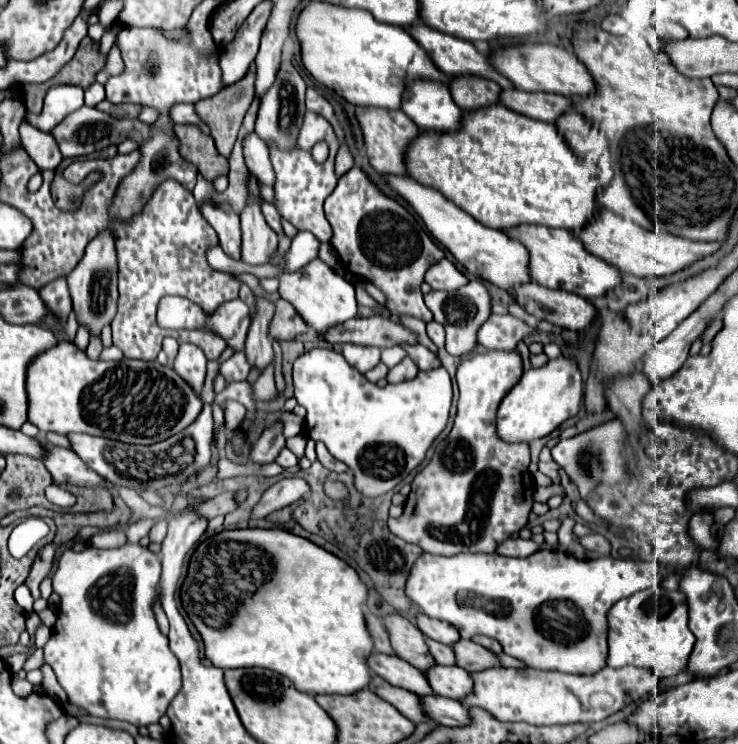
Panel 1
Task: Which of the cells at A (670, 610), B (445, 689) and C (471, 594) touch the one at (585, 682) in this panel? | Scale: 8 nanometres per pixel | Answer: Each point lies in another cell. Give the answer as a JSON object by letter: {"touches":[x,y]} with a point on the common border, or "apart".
{"A":{"touches":[638,667]},"B":{"touches":[473,687]},"C":{"touches":[564,672]}}

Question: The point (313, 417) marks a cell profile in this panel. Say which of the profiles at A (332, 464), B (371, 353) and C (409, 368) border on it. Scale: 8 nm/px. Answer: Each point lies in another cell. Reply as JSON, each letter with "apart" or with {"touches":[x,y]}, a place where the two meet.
{"A":{"touches":[333,455]},"B":{"touches":[349,363]},"C":{"touches":[404,380]}}

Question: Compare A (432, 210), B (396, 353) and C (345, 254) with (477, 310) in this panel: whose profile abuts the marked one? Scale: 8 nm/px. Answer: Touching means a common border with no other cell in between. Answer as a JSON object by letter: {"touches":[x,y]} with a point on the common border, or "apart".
{"A":{"touches":[476,277]},"B":"apart","C":{"touches":[427,307]}}

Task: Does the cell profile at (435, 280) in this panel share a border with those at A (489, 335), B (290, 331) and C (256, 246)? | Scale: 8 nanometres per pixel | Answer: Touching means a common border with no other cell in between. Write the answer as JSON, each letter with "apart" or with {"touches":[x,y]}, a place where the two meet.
{"A":"apart","B":"apart","C":"apart"}

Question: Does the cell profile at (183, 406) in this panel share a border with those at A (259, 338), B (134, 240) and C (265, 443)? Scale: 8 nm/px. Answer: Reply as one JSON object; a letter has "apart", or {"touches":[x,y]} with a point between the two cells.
{"A":"apart","B":{"touches":[139,359]},"C":"apart"}

